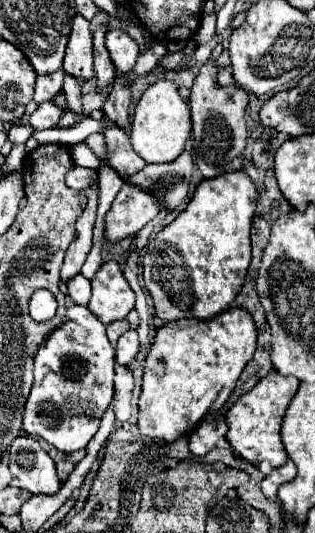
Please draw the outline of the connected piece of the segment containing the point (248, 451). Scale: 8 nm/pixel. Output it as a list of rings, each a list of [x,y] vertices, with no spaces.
[[[276,371],[266,375],[264,379],[258,381],[258,385],[250,391],[244,393],[226,413],[226,425],[228,433],[226,439],[232,445],[234,453],[238,453],[244,461],[258,465],[260,461],[268,461],[272,467],[280,467],[288,461],[286,449],[280,439],[280,425],[284,419],[284,413],[296,395],[298,389],[298,379],[296,377],[284,377]]]

